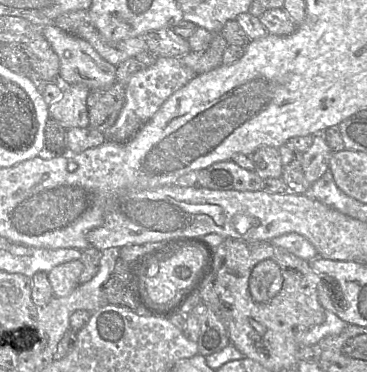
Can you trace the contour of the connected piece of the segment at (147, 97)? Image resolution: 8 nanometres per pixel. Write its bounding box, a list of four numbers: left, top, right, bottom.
[104,57,196,143]

